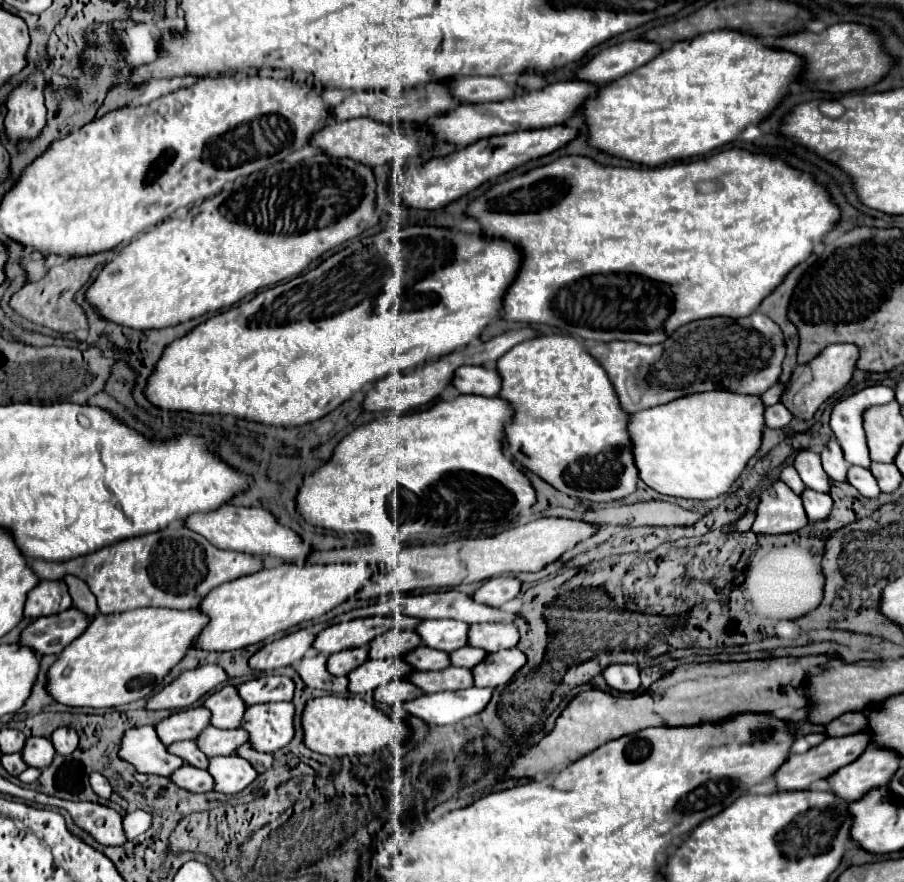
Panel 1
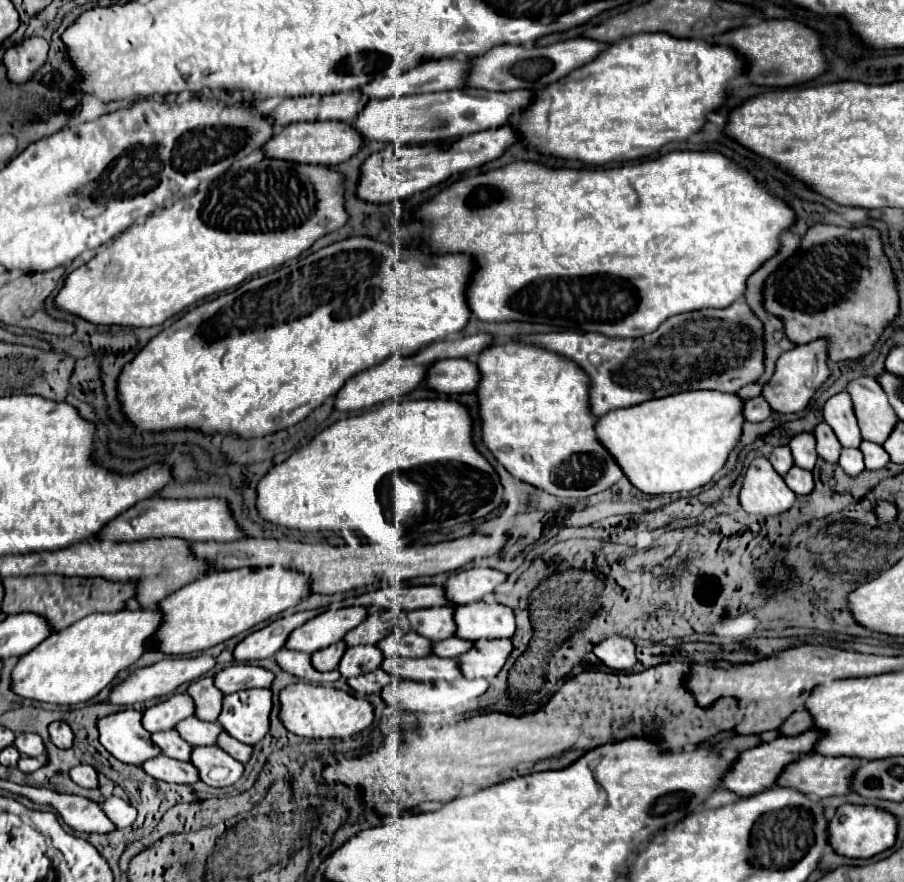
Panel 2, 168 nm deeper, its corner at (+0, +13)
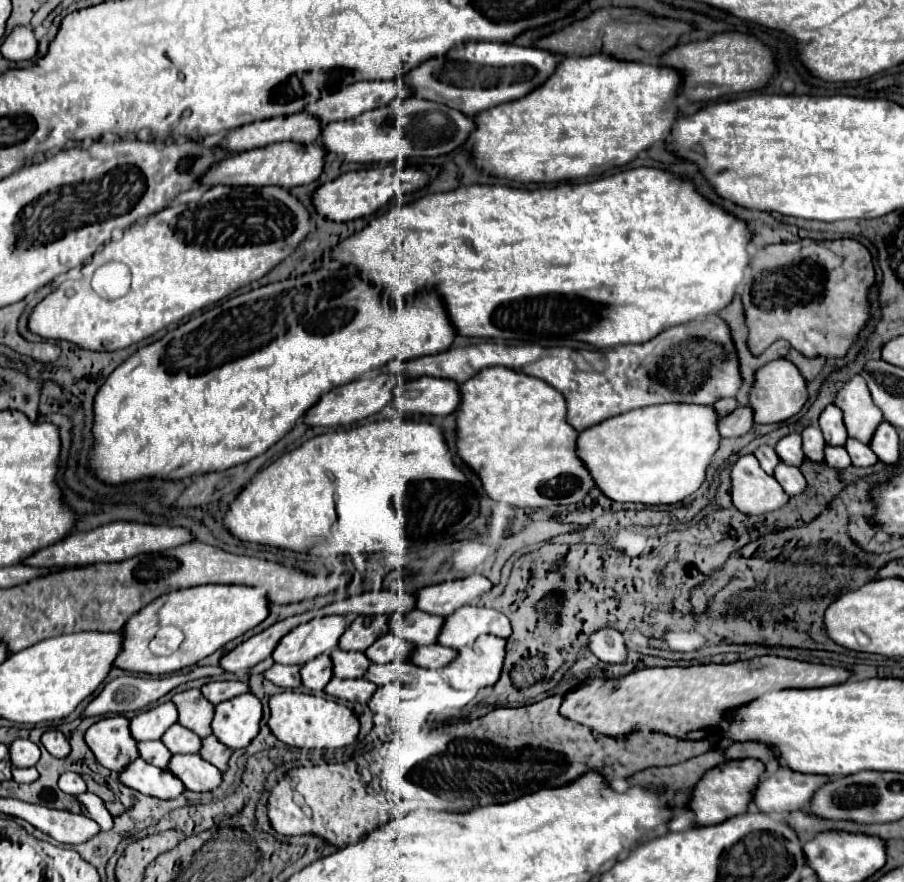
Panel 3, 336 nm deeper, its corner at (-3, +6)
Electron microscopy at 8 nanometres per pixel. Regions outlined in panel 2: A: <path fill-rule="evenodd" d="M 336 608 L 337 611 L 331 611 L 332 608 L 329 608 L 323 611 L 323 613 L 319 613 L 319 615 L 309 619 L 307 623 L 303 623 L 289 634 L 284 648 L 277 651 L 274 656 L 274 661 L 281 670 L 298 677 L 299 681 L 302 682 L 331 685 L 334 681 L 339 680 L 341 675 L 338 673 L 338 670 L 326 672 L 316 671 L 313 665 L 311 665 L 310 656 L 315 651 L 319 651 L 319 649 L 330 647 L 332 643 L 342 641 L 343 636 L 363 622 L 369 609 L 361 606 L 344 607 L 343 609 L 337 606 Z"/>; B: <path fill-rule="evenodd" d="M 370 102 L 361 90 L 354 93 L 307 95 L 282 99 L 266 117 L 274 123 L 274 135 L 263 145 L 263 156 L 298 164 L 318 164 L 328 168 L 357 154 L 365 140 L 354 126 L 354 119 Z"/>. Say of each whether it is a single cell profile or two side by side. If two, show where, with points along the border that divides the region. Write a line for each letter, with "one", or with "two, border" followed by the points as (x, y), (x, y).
A: two, border (283, 648), (306, 652), (310, 655)
B: two, border (353, 124), (333, 119), (299, 121), (291, 122), (275, 131)

